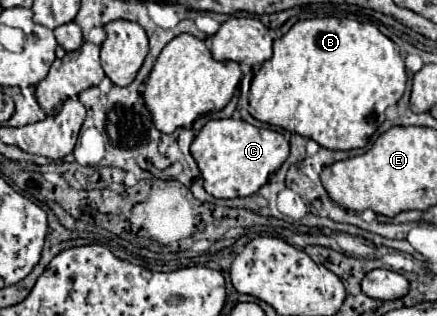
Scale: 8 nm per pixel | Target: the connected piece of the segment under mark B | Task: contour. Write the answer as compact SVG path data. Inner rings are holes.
M316 17L295 22L285 36L273 42L273 56L263 62L251 80L249 108L253 118L281 126L293 134L303 134L323 148L353 150L367 146L371 134L383 124L385 110L395 106L403 96L405 84L407 70L397 46L371 22L359 22L347 17Z

